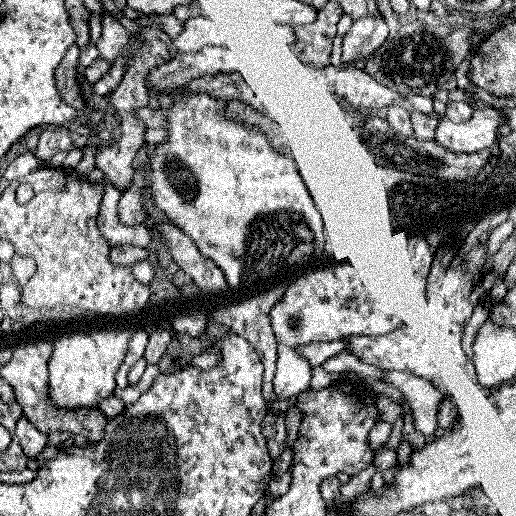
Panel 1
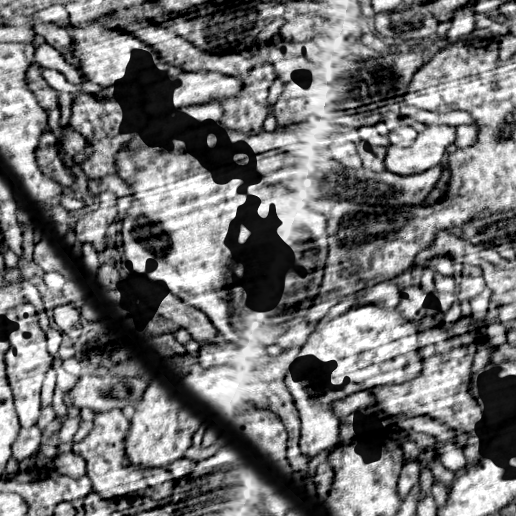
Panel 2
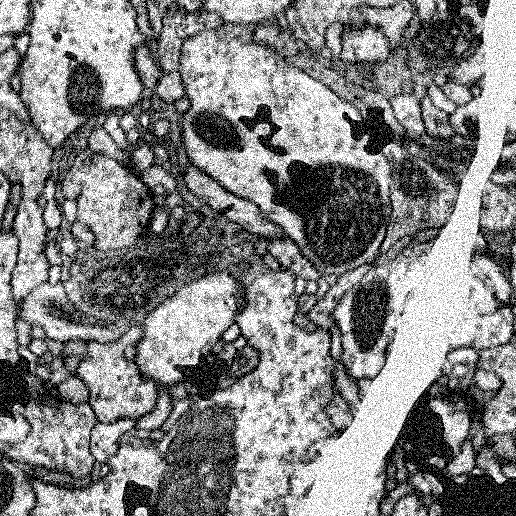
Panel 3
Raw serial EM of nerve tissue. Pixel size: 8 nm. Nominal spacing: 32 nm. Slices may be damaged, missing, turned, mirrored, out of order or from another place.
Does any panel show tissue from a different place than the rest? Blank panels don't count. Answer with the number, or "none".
none

